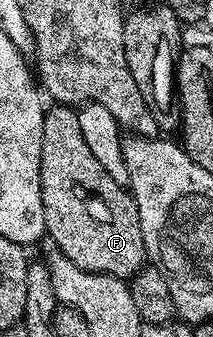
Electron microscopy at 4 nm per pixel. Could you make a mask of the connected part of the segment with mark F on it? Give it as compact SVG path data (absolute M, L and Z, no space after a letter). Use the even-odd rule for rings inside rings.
M53 105L45 112L41 150L41 196L46 236L50 240L53 238L52 246L62 251L71 261L75 261L75 265L79 265L84 271L114 275L123 280L128 280L146 266L147 252L132 194L122 184L114 181L107 169L99 165L99 161L95 161L95 153L91 153L91 149L87 149L87 141L83 141L83 129L79 129L77 112L69 105Z

